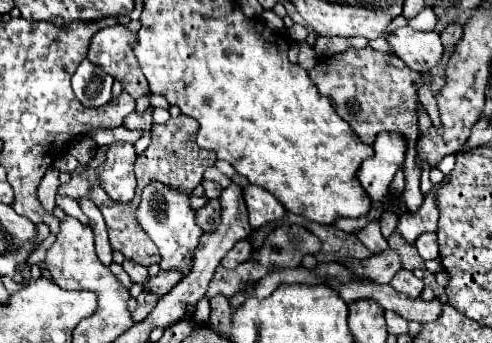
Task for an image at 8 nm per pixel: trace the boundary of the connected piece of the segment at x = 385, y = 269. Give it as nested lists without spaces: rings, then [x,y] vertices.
[[[384,250],[382,254],[370,256],[366,260],[344,260],[344,264],[358,276],[374,280],[378,284],[390,284],[396,272],[402,270],[402,260],[396,250]]]

